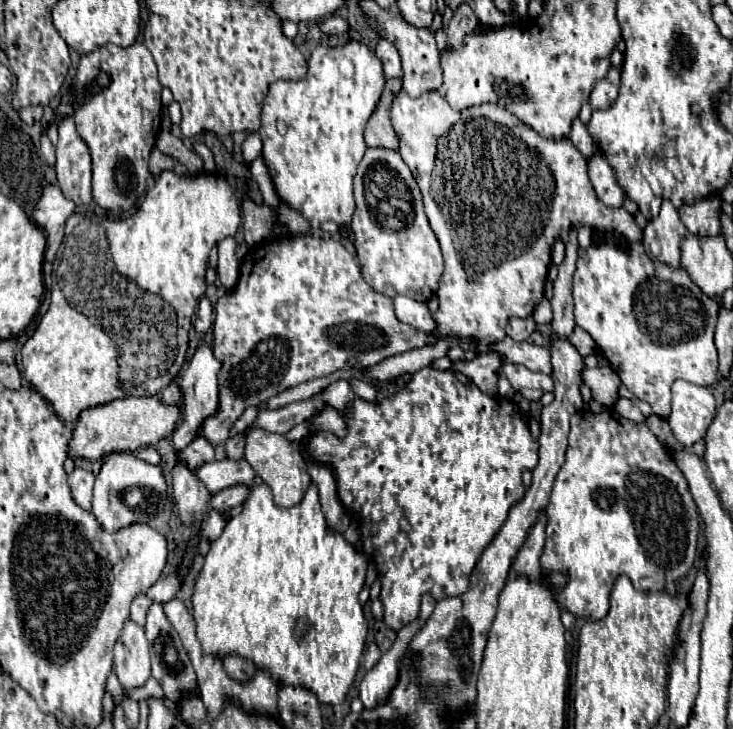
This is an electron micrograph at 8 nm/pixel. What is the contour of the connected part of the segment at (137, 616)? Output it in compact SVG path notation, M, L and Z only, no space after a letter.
M139 595L139 597L135 597L133 603L131 603L131 621L135 621L137 625L143 627L151 603L153 603L153 601L151 601L147 595Z

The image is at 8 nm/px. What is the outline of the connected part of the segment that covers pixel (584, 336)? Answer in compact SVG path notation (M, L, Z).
M575 327L573 335L569 337L569 341L577 347L577 351L581 353L581 357L587 357L587 355L593 355L597 349L595 349L595 341L591 339L591 335L587 331L583 331L581 327Z

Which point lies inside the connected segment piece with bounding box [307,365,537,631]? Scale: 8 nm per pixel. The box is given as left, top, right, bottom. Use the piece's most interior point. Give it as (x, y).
(449, 458)

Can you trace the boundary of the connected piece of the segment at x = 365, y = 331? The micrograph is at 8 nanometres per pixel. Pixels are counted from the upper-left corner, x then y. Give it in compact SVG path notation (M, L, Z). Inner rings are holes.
M313 235L279 237L249 251L241 265L237 285L219 297L215 305L213 337L213 355L221 361L217 375L219 409L203 423L203 435L213 445L227 441L229 429L249 405L265 405L267 399L299 383L331 375L339 369L365 369L389 355L435 341L431 333L399 323L393 301L367 285L353 255L341 243Z

